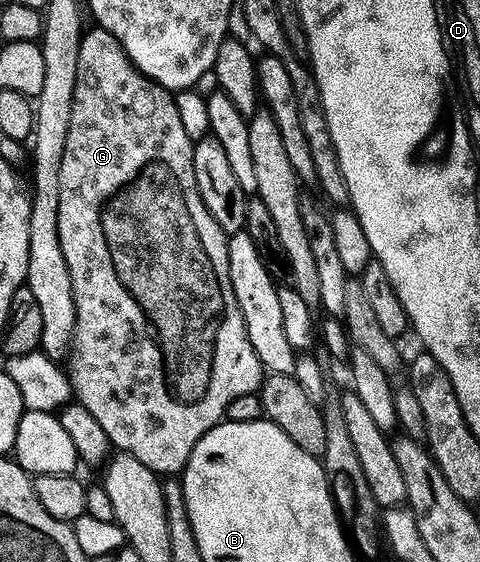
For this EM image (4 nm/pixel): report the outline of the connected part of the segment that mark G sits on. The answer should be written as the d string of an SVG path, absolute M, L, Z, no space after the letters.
M98 26L88 27L83 33L81 50L77 54L77 82L73 86L73 115L69 118L69 138L65 138L65 154L61 154L61 206L57 210L57 234L61 238L61 254L65 254L65 266L69 266L69 282L73 286L73 302L75 303L75 339L69 353L69 361L71 360L71 368L69 367L70 384L74 399L81 406L85 406L85 410L89 410L89 414L93 414L93 418L97 418L101 430L105 430L105 434L110 438L112 445L120 452L128 452L130 456L137 458L137 462L149 466L149 470L153 470L163 478L171 478L182 473L183 469L187 467L195 443L209 429L215 427L226 417L229 402L233 402L233 398L241 398L241 394L258 393L265 375L263 363L259 360L258 354L255 353L249 340L245 318L241 314L241 306L237 306L237 298L233 294L233 282L229 282L228 233L223 232L221 226L217 226L217 222L213 220L213 214L209 214L209 210L205 208L205 202L201 202L201 194L195 185L195 175L193 174L194 149L195 145L189 138L189 134L185 134L185 126L181 123L181 117L177 115L174 95L168 89L162 88L157 82L150 80L144 72L139 72L137 66L133 66L133 62L125 54L121 42L117 42L117 38L113 38L113 34L109 34L109 30Z

